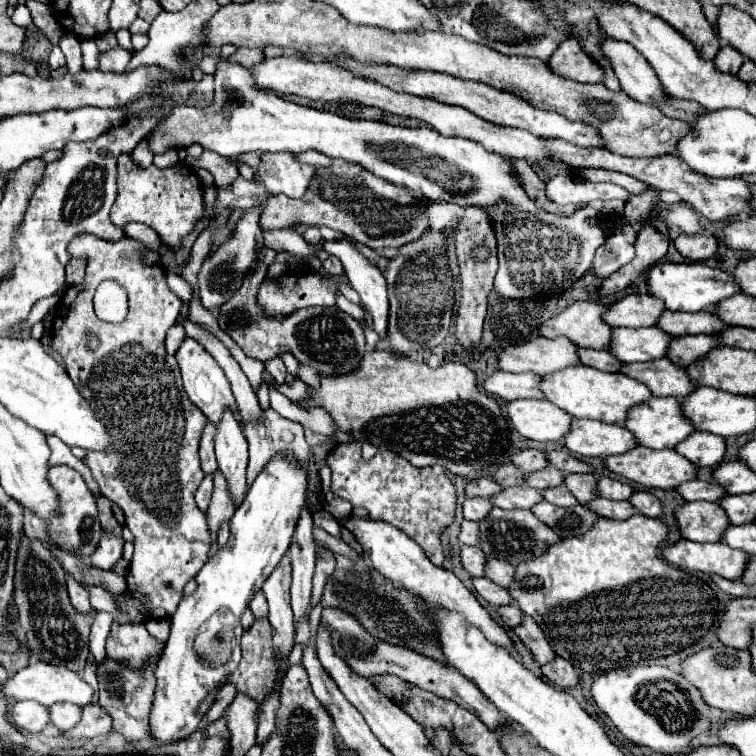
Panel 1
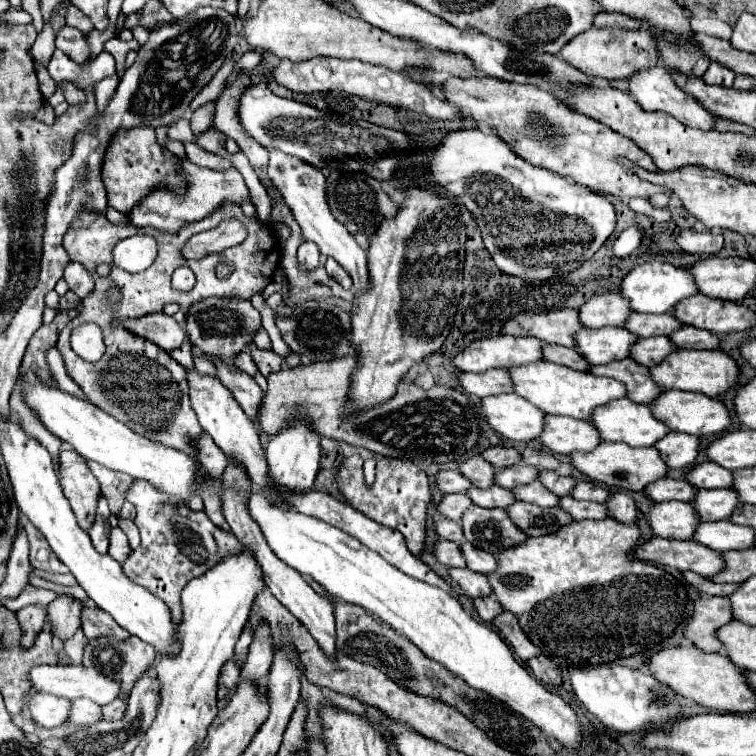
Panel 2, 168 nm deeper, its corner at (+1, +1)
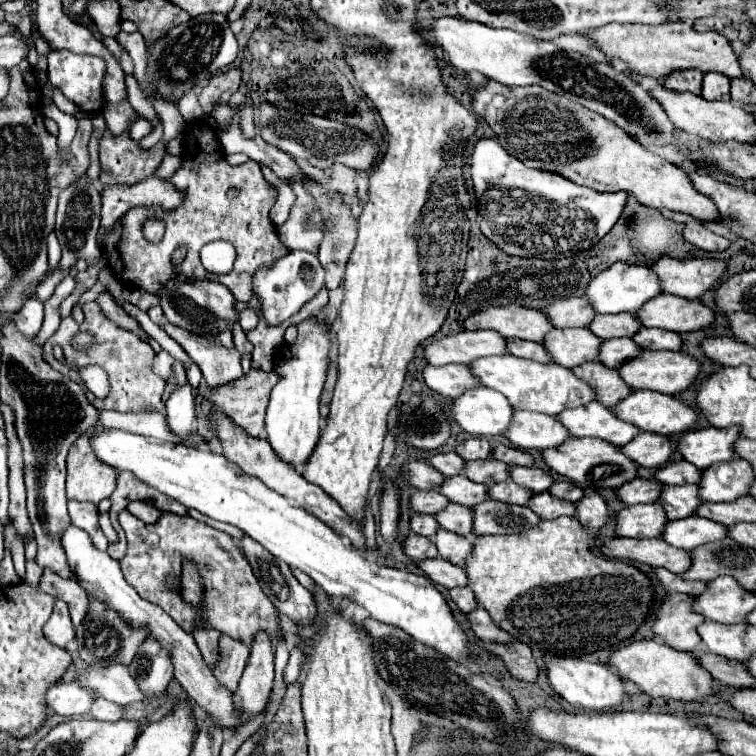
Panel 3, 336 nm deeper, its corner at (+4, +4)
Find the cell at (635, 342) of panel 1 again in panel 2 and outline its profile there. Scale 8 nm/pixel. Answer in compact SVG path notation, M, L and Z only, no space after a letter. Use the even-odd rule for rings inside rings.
M602 327L602 329L580 329L576 333L576 351L590 365L604 365L628 357L636 335L624 327Z

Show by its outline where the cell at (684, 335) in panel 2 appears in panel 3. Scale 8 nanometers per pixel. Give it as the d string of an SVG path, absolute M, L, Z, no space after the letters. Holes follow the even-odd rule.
M641 328L633 340L643 350L681 350L681 334L671 330L659 330L659 328Z

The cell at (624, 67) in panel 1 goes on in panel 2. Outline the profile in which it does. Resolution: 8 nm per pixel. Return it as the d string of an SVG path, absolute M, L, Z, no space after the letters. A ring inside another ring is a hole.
M658 65L656 69L640 71L640 73L636 73L636 77L632 77L628 81L630 81L630 93L634 95L634 99L638 101L638 105L644 111L662 111L662 113L668 113L668 115L676 117L682 125L690 125L690 127L700 129L700 131L712 131L714 129L714 123L716 123L718 115L714 115L706 107L702 107L700 101L696 101L696 97L692 97L690 93L684 93L672 81L670 73L662 65Z

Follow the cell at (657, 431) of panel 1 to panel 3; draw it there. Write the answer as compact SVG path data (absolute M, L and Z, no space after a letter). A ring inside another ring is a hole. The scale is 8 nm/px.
M597 400L577 410L563 410L557 418L577 438L585 438L585 436L601 438L617 446L625 446L641 432L637 426L631 426L629 422L621 420L617 414L613 414L611 408L603 406Z

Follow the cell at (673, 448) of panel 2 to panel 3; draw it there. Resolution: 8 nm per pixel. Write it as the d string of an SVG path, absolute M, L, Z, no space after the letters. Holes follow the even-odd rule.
M639 432L633 442L621 446L623 454L633 458L639 466L645 468L659 468L671 462L673 444L669 436L653 434L653 432Z

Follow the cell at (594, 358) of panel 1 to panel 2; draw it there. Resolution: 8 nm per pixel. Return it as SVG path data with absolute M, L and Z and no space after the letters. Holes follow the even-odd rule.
M544 345L542 359L558 363L558 365L566 365L566 367L576 369L576 371L588 371L588 367L590 367L574 349L560 347L560 345Z

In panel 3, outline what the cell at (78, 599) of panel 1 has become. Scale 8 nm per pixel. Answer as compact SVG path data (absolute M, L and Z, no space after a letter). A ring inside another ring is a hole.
M55 600L53 614L47 620L47 624L43 626L43 634L51 644L61 646L61 648L65 648L67 642L71 642L75 638L75 628L71 624L69 608L63 600Z

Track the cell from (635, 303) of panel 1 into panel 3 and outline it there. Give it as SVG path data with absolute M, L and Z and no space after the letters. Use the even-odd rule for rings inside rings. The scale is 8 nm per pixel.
M563 298L551 302L545 312L549 314L555 328L577 328L589 326L595 318L595 310L587 298Z

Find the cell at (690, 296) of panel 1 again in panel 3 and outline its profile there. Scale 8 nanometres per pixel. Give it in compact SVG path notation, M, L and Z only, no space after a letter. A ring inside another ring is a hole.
M615 262L611 268L603 270L597 278L593 278L587 286L587 298L593 304L593 308L599 314L619 314L619 312L637 312L643 308L645 302L659 296L661 280L657 274L653 274L653 268L643 264L627 264L627 262Z

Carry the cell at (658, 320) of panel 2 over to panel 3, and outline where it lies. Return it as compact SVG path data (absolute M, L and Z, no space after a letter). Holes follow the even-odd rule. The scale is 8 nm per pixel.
M621 312L621 314L597 314L589 328L593 330L593 334L601 336L603 340L609 340L609 338L621 338L621 336L633 338L641 326L643 324L635 314Z

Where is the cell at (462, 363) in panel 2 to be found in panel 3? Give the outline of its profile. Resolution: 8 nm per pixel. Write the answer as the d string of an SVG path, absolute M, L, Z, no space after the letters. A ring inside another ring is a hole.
M463 330L459 334L445 336L435 340L425 348L425 356L433 366L445 364L469 364L477 358L485 356L501 356L507 354L507 340L505 336L493 330Z

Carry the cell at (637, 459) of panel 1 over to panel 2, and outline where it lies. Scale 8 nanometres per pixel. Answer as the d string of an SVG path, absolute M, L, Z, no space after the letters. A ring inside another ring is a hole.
M602 441L596 449L586 451L586 453L582 453L582 451L570 453L570 459L572 459L572 465L582 475L586 475L590 481L600 483L602 487L608 487L608 489L642 491L648 483L666 477L666 471L668 471L668 467L660 459L660 453L656 451L656 447L634 449L634 447L624 445L624 443L608 443L608 441Z

